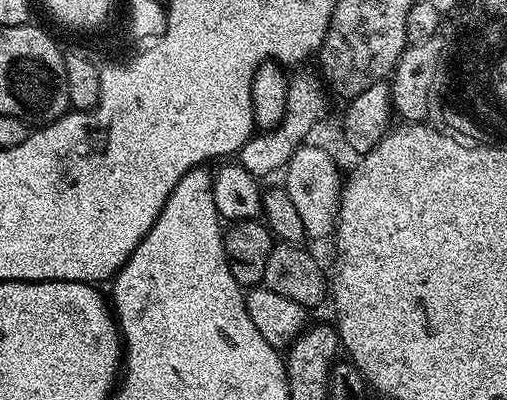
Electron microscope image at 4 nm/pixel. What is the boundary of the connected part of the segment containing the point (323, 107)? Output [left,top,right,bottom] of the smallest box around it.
[238,72,330,178]

